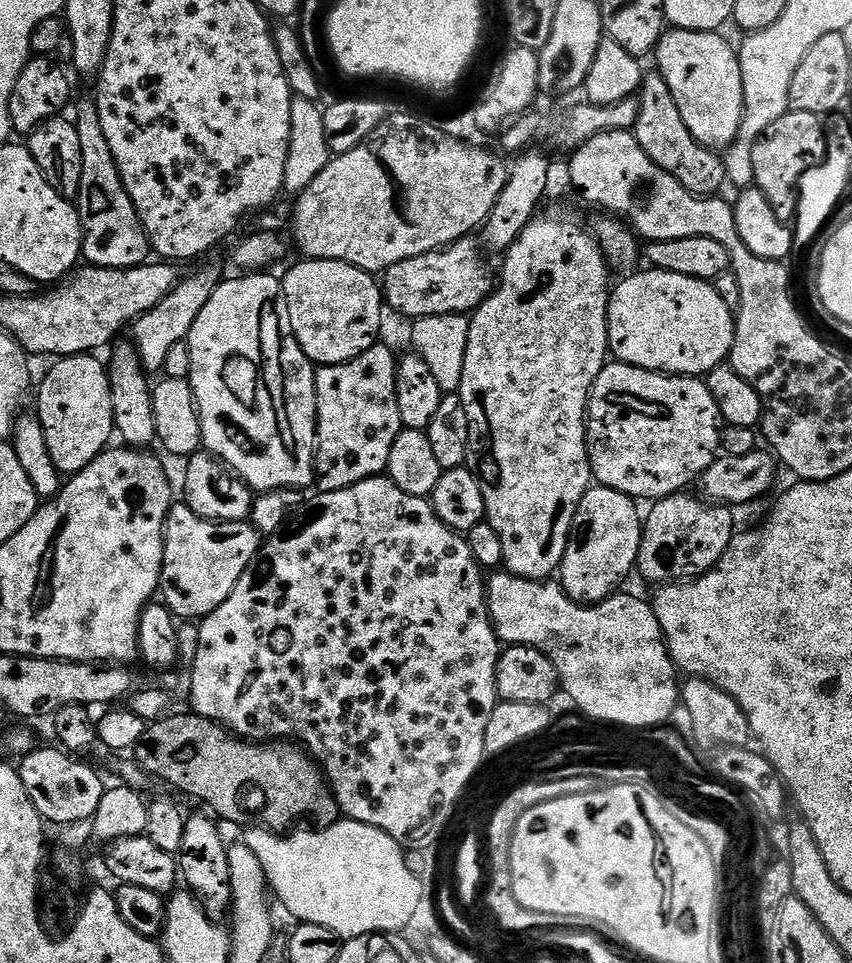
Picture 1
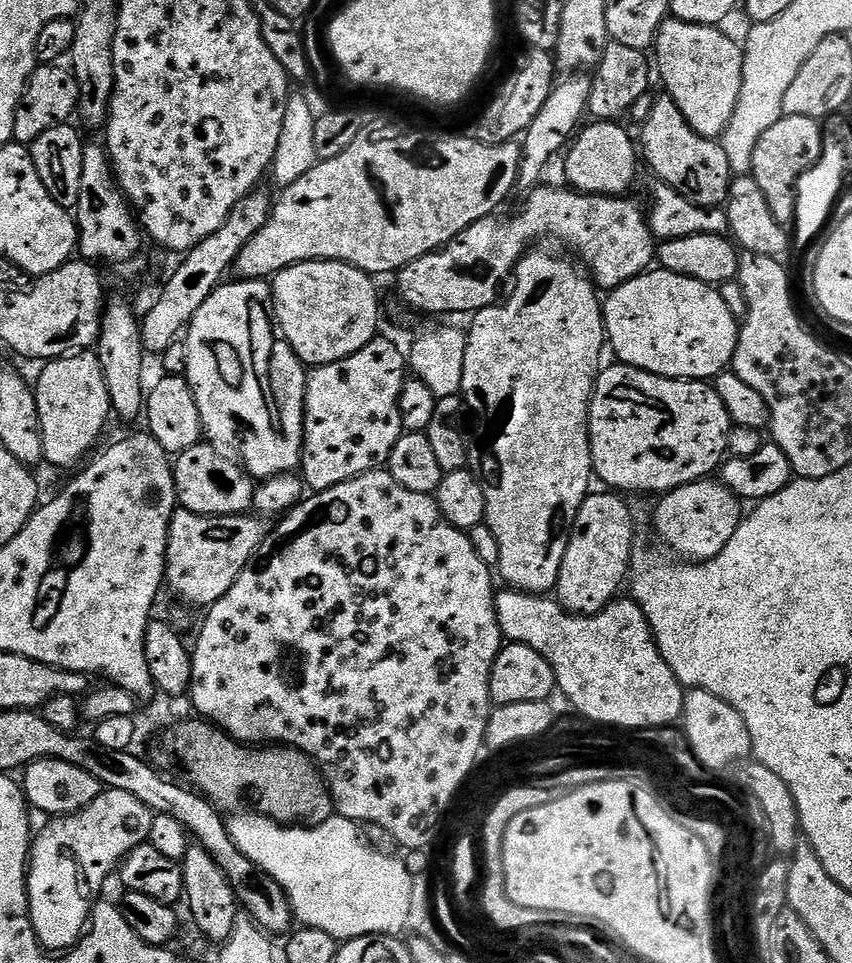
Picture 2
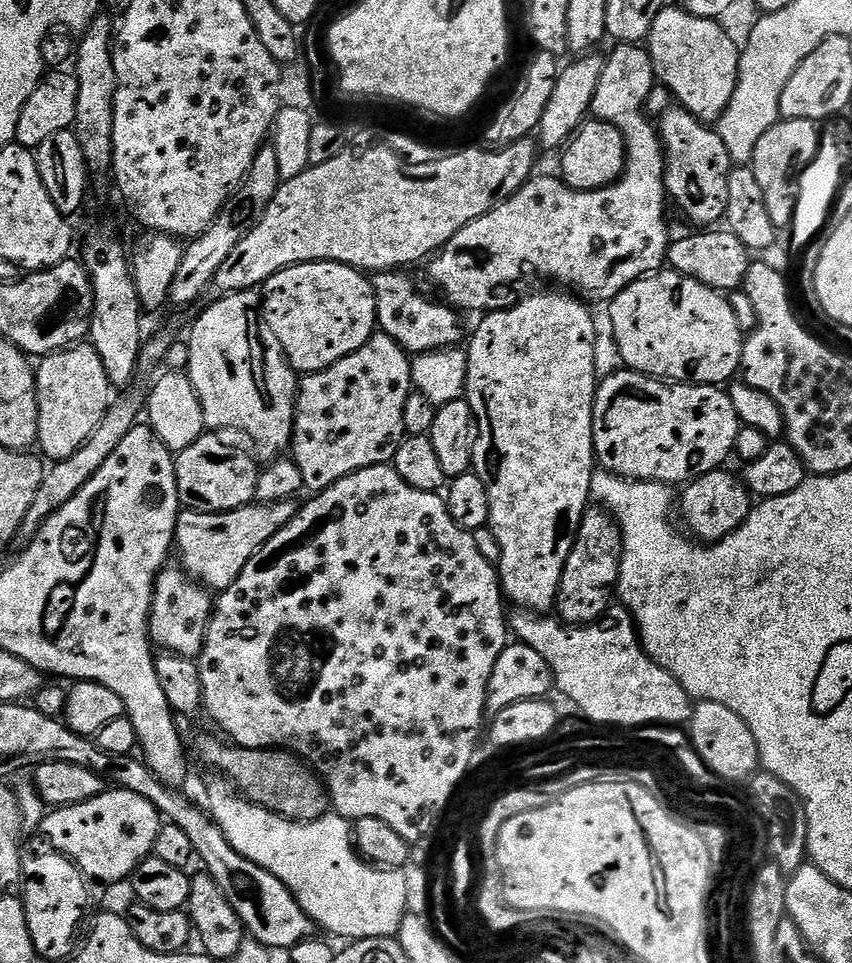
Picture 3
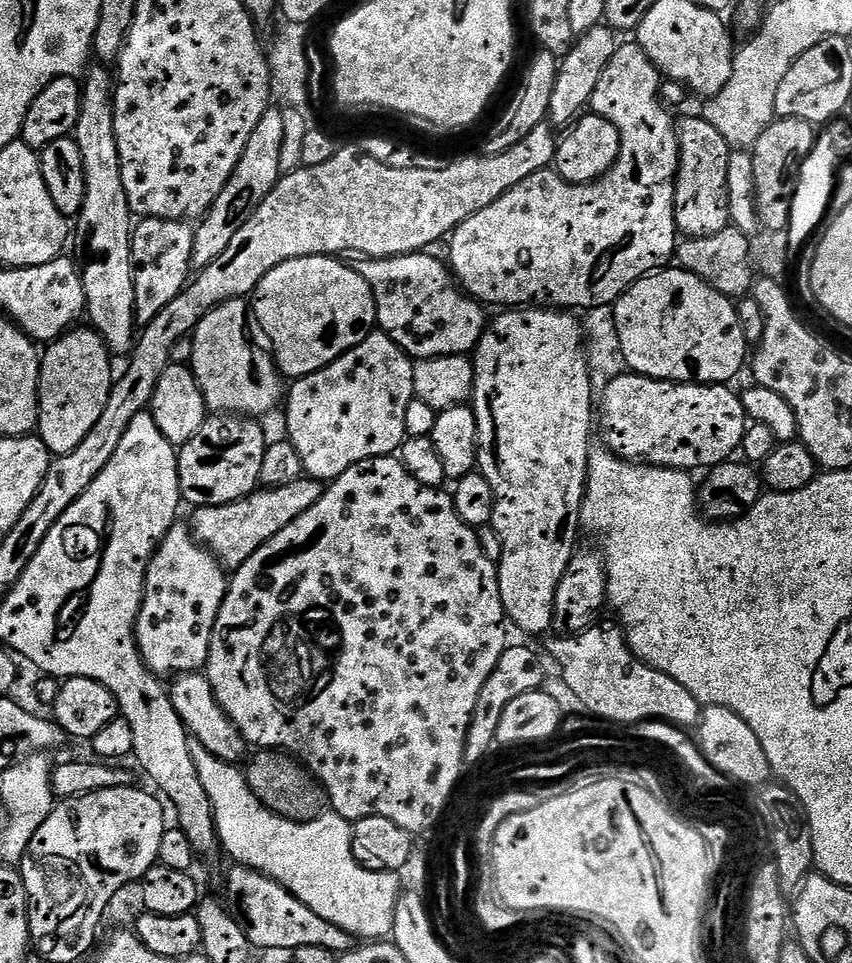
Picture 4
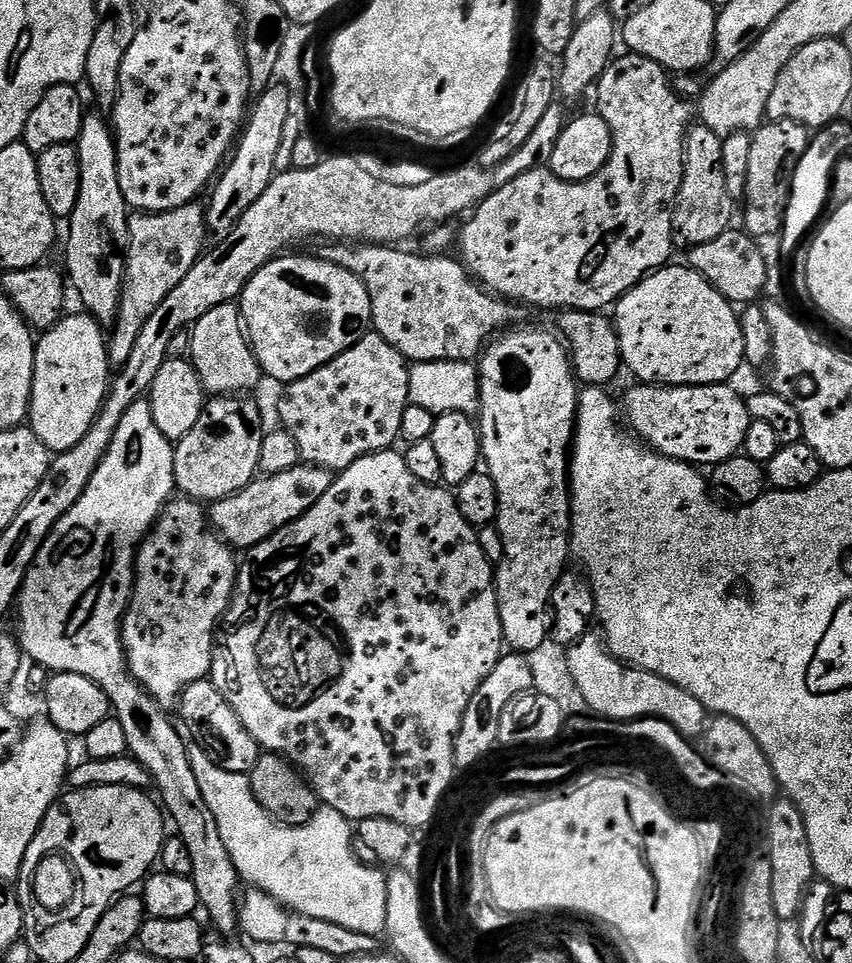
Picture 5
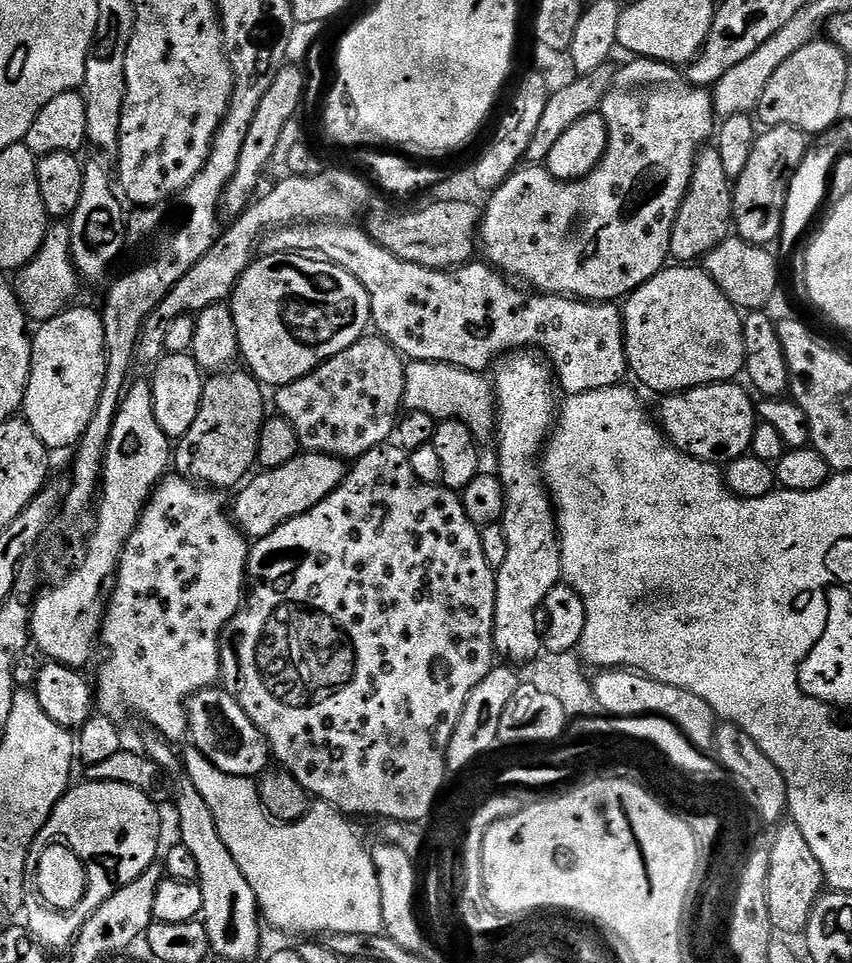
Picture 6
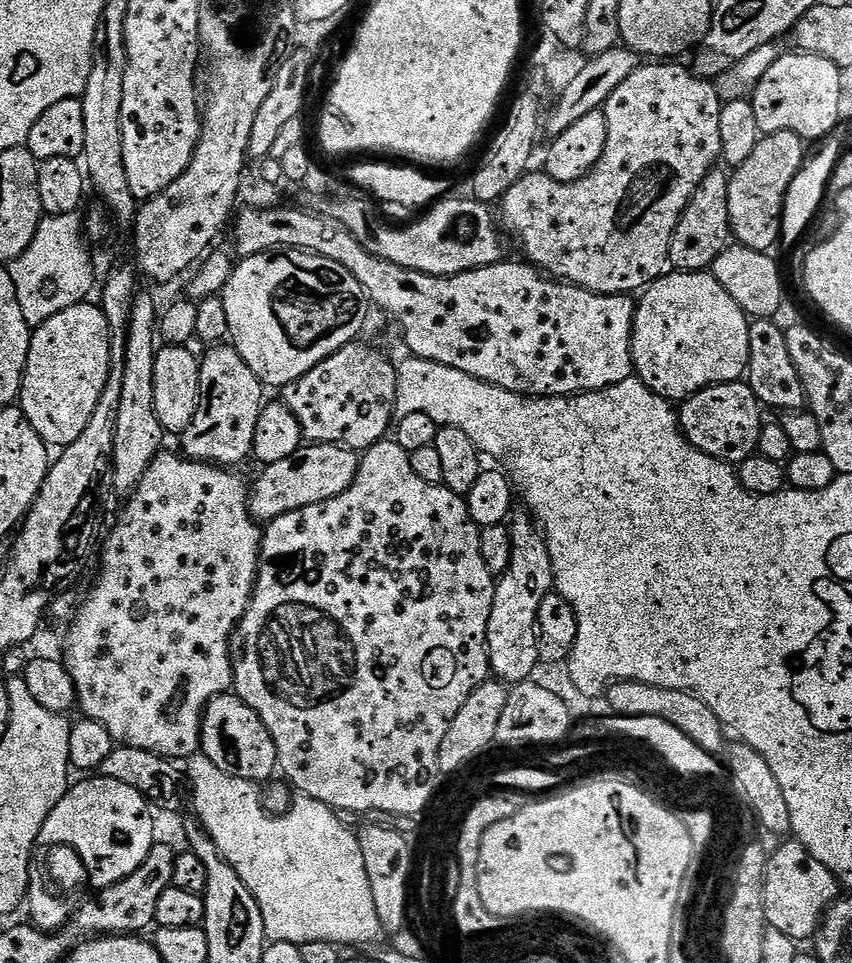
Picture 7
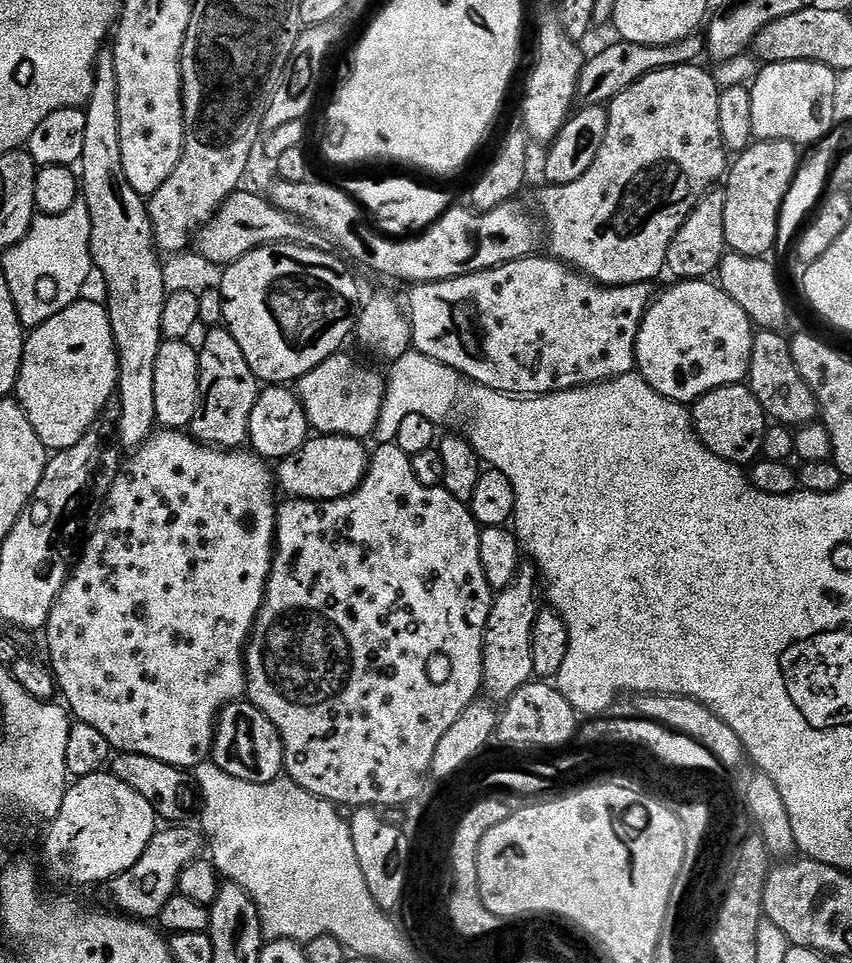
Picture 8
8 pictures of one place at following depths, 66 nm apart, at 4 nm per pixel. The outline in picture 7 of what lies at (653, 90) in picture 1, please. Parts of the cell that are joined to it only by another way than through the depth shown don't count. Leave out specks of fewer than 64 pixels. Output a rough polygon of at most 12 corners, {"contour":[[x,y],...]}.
{"contour":[[713,170],[684,207],[669,265],[706,272],[733,243],[730,176]]}

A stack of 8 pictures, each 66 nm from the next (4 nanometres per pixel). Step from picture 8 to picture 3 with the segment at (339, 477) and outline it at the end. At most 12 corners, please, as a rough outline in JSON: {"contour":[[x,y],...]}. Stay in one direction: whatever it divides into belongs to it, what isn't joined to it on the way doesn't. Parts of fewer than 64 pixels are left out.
{"contour":[[295,499],[181,511],[175,551],[209,590],[229,588],[298,511]]}

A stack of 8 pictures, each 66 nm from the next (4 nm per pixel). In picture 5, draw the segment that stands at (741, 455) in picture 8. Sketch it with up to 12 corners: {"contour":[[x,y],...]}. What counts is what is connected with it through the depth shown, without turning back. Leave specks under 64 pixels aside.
{"contour":[[637,383],[622,416],[693,466],[743,449],[752,425],[728,384]]}

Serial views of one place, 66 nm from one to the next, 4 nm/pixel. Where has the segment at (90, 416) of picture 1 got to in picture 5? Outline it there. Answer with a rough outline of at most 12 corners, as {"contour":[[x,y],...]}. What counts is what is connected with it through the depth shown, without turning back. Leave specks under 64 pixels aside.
{"contour":[[61,316],[36,342],[30,427],[52,454],[110,391],[105,329]]}

